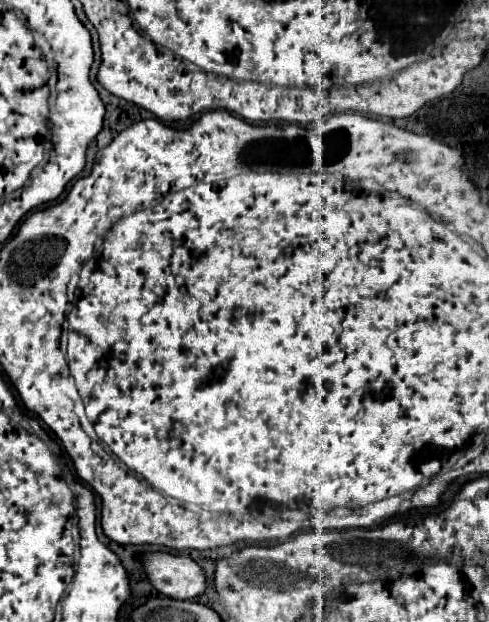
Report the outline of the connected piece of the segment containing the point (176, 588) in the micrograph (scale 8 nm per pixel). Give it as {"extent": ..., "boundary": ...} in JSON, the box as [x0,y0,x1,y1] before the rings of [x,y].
{"extent":[139,552,205,600],"boundary":[[[147,552],[139,556],[153,588],[169,598],[191,600],[205,592],[205,574],[189,558],[169,552]]]}

